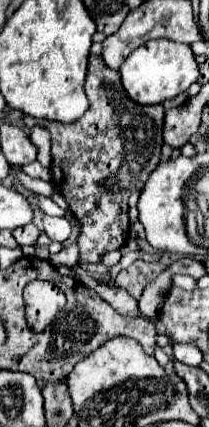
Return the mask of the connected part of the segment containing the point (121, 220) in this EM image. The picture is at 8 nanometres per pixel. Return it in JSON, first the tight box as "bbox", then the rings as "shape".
{"bbox":[45,43,165,263],"shape":[[[101,43],[91,45],[89,53],[89,69],[85,79],[85,93],[89,97],[89,109],[87,113],[77,119],[73,125],[61,125],[53,121],[45,121],[45,129],[51,133],[51,173],[53,173],[53,187],[63,193],[69,209],[73,211],[75,219],[81,223],[81,237],[79,237],[79,251],[83,261],[97,263],[107,251],[121,249],[127,241],[129,231],[129,205],[127,199],[135,189],[141,189],[149,177],[149,173],[159,165],[161,157],[161,129],[163,129],[163,117],[165,109],[163,105],[151,105],[141,107],[129,97],[125,97],[125,91],[121,89],[119,73],[103,65],[101,59]]]}

